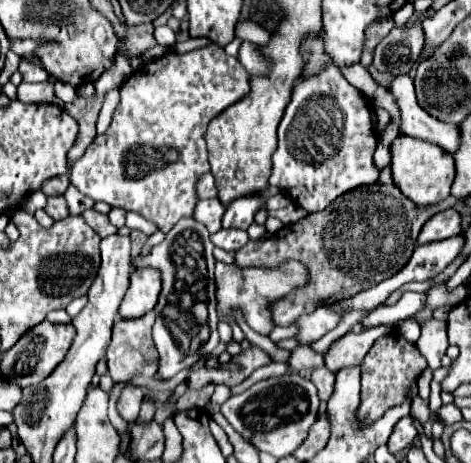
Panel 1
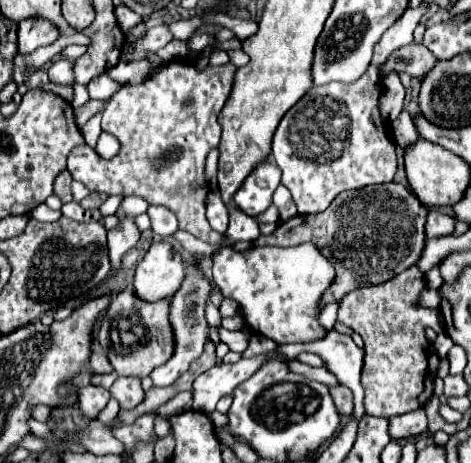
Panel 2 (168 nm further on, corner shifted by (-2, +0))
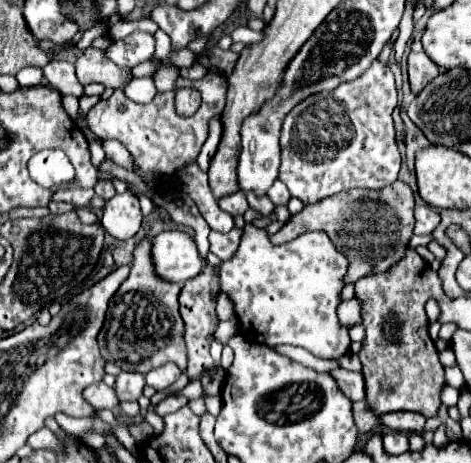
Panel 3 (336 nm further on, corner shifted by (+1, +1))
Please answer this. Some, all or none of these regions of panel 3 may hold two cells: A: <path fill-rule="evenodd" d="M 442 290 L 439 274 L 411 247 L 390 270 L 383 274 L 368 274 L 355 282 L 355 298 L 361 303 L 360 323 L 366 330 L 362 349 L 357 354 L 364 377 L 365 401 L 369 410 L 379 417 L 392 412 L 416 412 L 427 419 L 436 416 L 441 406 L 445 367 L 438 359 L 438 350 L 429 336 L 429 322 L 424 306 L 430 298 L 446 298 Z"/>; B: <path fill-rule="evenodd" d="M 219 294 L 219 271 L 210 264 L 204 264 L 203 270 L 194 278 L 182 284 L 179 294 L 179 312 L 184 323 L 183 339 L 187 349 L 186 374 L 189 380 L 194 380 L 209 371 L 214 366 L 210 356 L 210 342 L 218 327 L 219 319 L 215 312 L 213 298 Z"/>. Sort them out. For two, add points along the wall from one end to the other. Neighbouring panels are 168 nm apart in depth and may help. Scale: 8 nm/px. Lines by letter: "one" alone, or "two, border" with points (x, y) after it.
A: one
B: one

